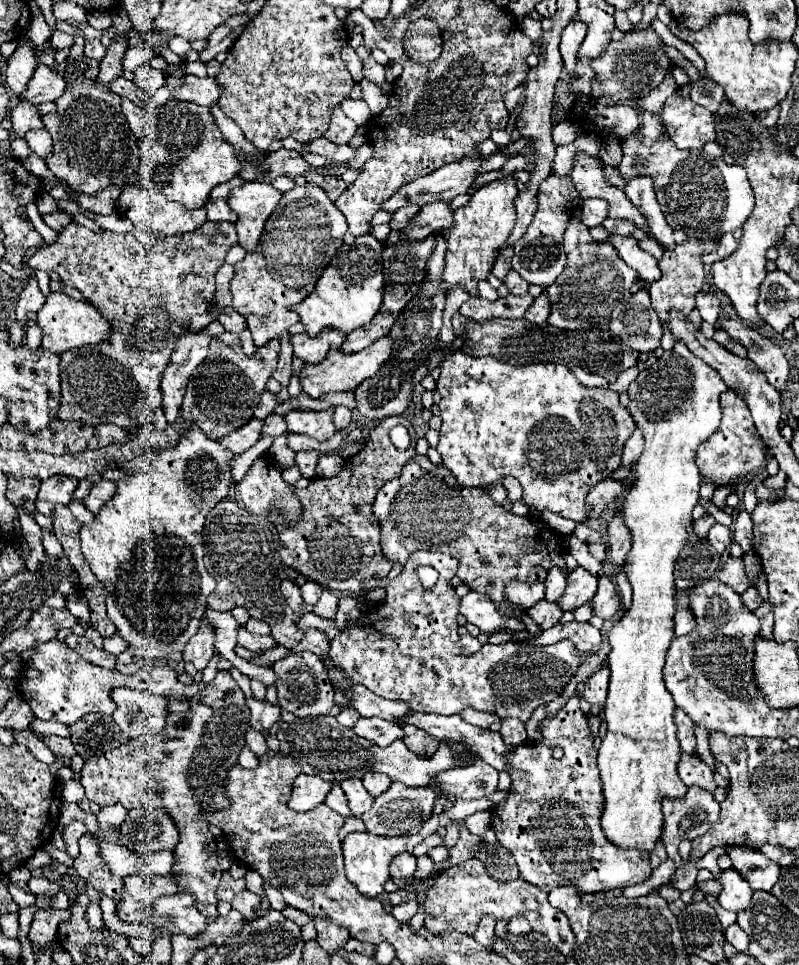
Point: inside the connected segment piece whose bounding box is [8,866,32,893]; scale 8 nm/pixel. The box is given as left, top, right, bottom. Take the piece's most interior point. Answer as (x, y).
(20, 876)

